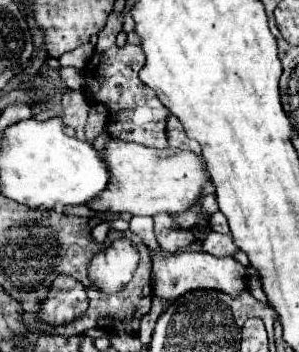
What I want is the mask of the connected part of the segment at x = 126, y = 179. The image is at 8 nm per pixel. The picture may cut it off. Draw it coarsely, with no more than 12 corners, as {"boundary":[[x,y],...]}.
{"boundary":[[106,141],[98,213],[182,213],[208,181],[180,149]]}

